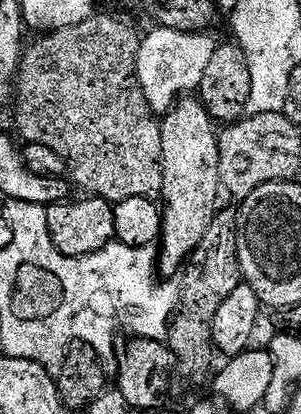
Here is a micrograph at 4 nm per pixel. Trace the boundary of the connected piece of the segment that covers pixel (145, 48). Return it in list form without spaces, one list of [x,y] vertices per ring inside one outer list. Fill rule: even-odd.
[[[153,27],[149,36],[140,42],[136,77],[142,86],[142,94],[153,112],[165,114],[171,111],[180,97],[195,93],[206,74],[206,65],[214,58],[218,40],[203,32],[179,32],[173,28]]]

